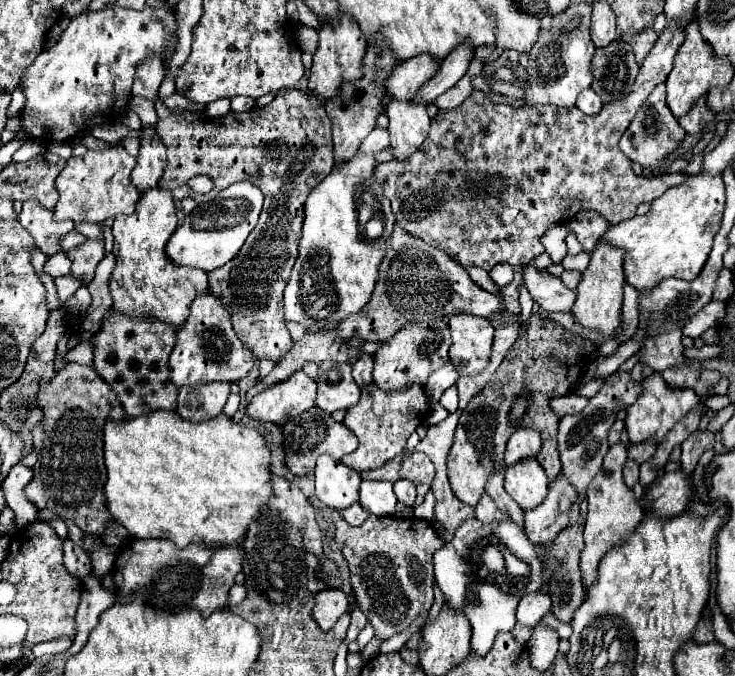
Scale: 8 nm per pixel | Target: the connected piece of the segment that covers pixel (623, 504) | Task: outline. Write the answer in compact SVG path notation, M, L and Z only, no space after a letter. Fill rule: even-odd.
M619 441L613 447L609 447L609 451L603 459L603 465L601 465L601 473L597 473L593 477L593 483L589 483L589 491L587 491L589 515L587 515L587 523L585 523L585 549L583 549L581 561L579 561L585 587L589 587L589 583L593 583L593 579L597 579L597 567L599 567L599 561L605 555L605 551L613 549L617 543L621 543L619 539L625 539L625 535L629 535L629 531L633 531L645 515L643 507L637 503L631 489L623 481L625 459L627 459L627 445L623 445Z

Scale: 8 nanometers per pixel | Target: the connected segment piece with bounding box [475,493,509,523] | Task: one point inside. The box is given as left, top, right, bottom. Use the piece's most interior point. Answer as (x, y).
(486, 511)

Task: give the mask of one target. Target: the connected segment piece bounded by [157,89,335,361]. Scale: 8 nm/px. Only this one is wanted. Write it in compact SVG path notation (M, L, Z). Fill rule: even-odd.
M287 89L287 91L281 91L281 93L273 99L273 103L269 103L267 107L255 107L255 109L251 109L251 111L247 111L247 113L233 113L233 111L229 111L225 117L219 117L219 119L207 117L207 119L195 119L195 121L181 119L181 117L177 117L177 115L171 115L171 117L167 117L167 119L163 119L163 121L159 119L159 121L157 121L157 133L159 133L159 137L163 139L163 143L165 143L165 147L167 147L167 167L165 167L163 177L159 179L159 185L165 187L167 191L171 191L173 199L191 197L191 199L195 199L197 203L205 203L205 201L209 201L209 199L215 199L215 195L217 195L219 191L223 191L225 187L229 187L231 183L237 183L237 181L241 181L241 179L243 179L243 181L251 179L251 183L263 191L263 195L265 195L265 205L263 205L263 213L259 215L257 227L251 231L251 235L249 235L249 239L245 241L245 247L241 247L241 255L237 255L237 259L231 259L229 263L225 263L225 267L219 267L217 271L211 271L211 273L209 273L209 289L211 289L217 297L221 297L221 299L225 301L225 307L227 307L227 311L229 311L229 315L231 315L231 321L233 321L233 329L237 331L237 337L245 343L245 347L249 347L249 349L253 351L253 355L259 357L259 359L269 357L271 361L279 361L281 355L285 355L285 351L289 351L289 347L293 345L293 339L291 339L291 335L289 335L289 331L287 331L287 327L285 327L285 317L283 317L283 289L285 289L285 283L289 281L291 269L293 269L295 259L297 259L297 247L299 247L301 223L303 223L303 211L301 211L301 207L303 207L303 203L305 203L309 191L313 189L313 183L319 183L325 175L329 175L329 171L333 169L333 163L335 163L335 159L333 159L333 141L331 141L331 119L329 119L327 113L325 113L323 101L321 101L317 95L309 93L309 91L303 91L303 89ZM197 175L205 175L205 177L211 177L211 179L213 179L213 189L211 189L209 193L199 195L199 193L195 193L195 191L189 187L189 179L191 179L191 177L197 177Z

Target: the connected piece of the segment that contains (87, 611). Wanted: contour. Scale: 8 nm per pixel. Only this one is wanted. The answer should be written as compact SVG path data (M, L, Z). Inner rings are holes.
M89 573L83 579L83 593L77 609L77 637L73 639L73 647L65 655L75 655L77 651L81 651L81 647L87 643L89 631L97 625L99 615L113 603L115 603L115 593L105 589L101 585L101 579Z

